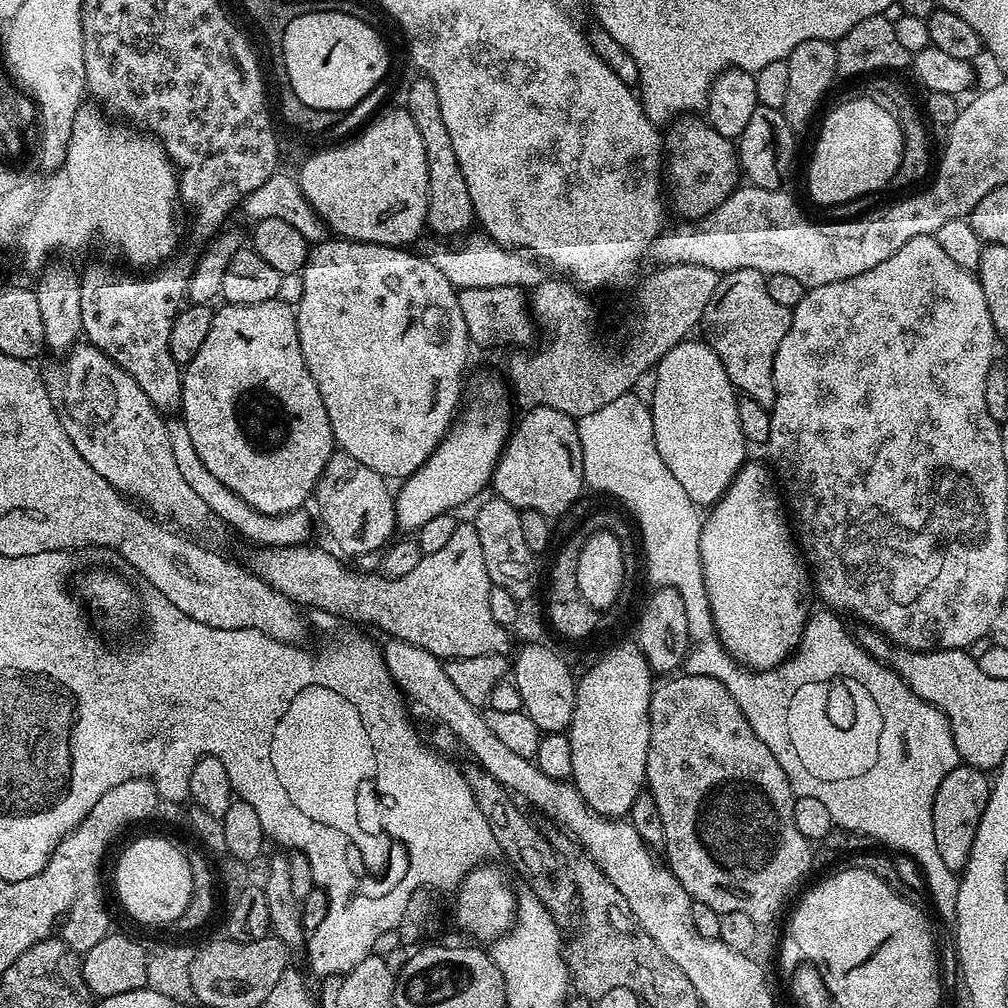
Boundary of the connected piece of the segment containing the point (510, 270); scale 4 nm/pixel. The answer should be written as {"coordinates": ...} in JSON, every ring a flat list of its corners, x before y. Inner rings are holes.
{"coordinates":[[486,234,472,235,465,235,459,242,453,243,456,244,453,248,440,248,436,253,431,253,430,259,434,262,434,266,438,266,442,274,446,274,453,288,459,290,461,288,514,286,521,290,531,290,546,279,545,269,535,259,511,248,495,244]]}

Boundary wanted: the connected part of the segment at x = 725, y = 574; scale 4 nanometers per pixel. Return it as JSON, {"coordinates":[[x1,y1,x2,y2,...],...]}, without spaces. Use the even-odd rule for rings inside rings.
{"coordinates":[[749,459,738,470,738,474,733,478,732,484,728,487,724,497,717,504,711,505,712,512,703,517,701,526,701,544,700,544,700,565,704,571,704,585,708,595,708,605,712,611,712,621,716,627,716,632,720,635,720,641,725,650,745,668,759,670,762,668,773,668,782,661,788,659,796,647,800,645,800,639,804,633,804,627,810,615,810,609,813,607,811,596,814,596,814,584,810,579,810,569,798,547,798,541,790,527,789,517,786,515,786,504,774,483,773,473,770,471,767,463,759,464,758,461]]}

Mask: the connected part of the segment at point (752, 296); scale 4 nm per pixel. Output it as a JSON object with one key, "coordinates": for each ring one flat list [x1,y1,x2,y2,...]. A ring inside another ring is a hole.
{"coordinates":[[753,268,723,273,714,294,710,294,710,302,706,302,702,336,714,354,722,358,737,393,771,410,776,401,774,354,778,354,778,346,782,346,782,338,790,330,792,309,774,302,766,290,767,281,765,273]]}

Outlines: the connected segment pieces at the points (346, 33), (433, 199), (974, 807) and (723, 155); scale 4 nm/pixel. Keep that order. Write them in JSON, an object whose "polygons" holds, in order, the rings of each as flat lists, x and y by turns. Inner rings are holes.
{"polygons":[[[306,10,301,11,286,26,282,38,287,83,306,106,347,113,348,108,362,103,388,72,388,48,382,37,350,14,309,16]],[[426,78,419,79,408,88,406,107,410,118,414,118,414,122,418,125,418,134,422,134,422,146,426,146,426,170,428,171,426,224,440,236,460,238,471,229,468,227,474,224,470,190,466,190,466,178,462,178,462,166,458,166,458,158,454,154,454,142,450,142,446,121,442,119,442,106,438,106,438,90,434,90,434,82]],[[961,762,946,778,942,778,942,786,938,786,938,794,934,794,932,807,932,825,934,826,934,842,938,845,938,855,942,863,950,866,954,873,961,873,970,858,970,848,974,846,974,834,982,814,986,810,986,802,992,793,992,785,985,769,972,768]],[[692,114,673,119,663,133,662,152,666,157,666,184,672,187,670,204,676,207,678,215,684,216,680,218,694,221,710,214,719,204,726,202,726,198,741,183,742,169,737,145,718,134,707,119]]]}

